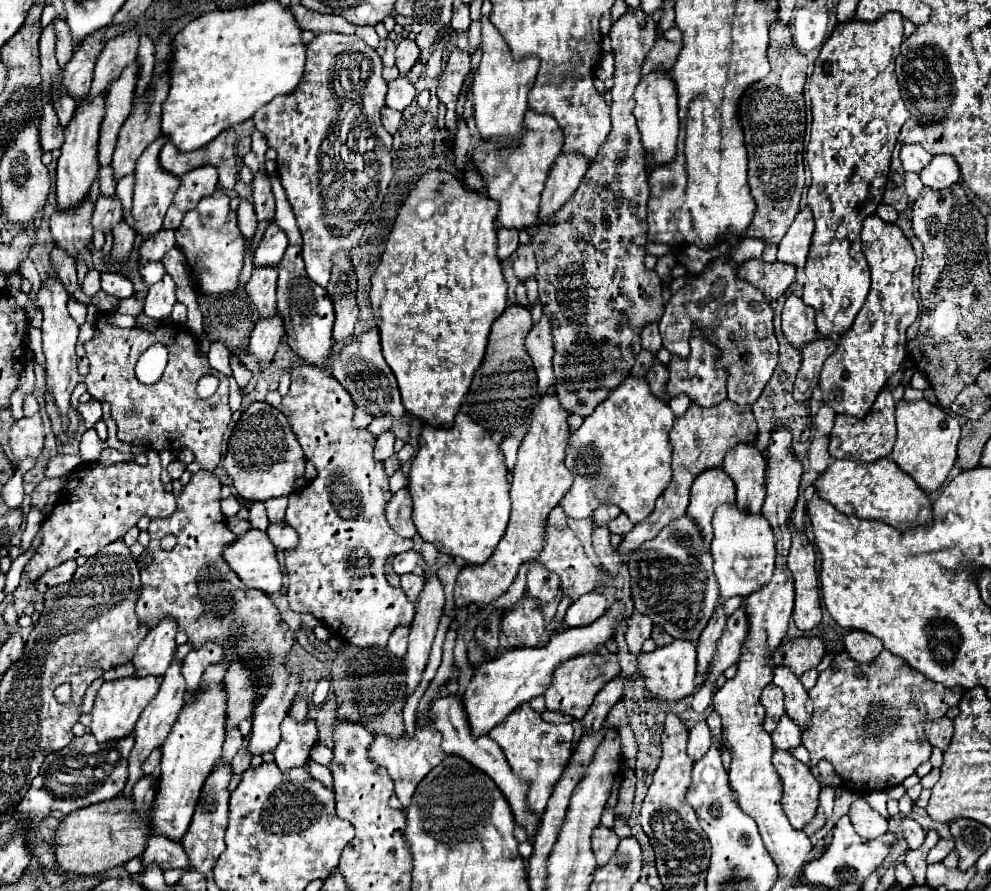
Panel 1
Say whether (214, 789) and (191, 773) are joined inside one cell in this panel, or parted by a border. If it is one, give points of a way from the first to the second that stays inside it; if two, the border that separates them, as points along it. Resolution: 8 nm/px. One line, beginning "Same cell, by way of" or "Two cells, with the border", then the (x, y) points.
Two cells, with the border (180, 842), (192, 822), (202, 785), (205, 785), (206, 779), (210, 776), (214, 763), (222, 758)

